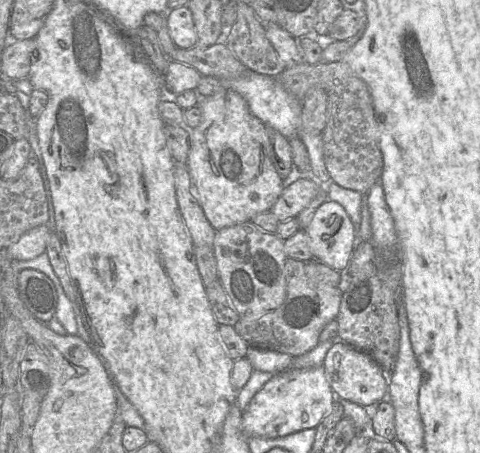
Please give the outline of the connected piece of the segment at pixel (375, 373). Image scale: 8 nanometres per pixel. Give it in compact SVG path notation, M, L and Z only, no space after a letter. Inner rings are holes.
M339 339L328 350L323 367L328 383L330 384L336 398L348 400L365 408L375 406L388 394L388 374L382 367L366 352L361 351Z

